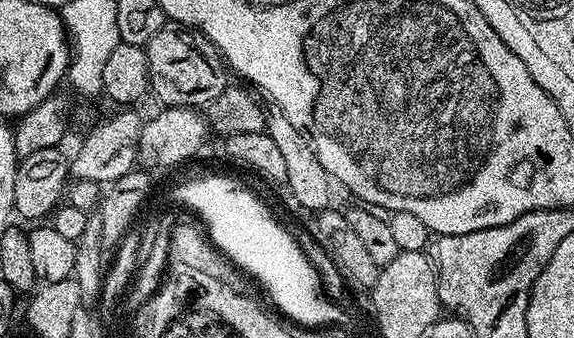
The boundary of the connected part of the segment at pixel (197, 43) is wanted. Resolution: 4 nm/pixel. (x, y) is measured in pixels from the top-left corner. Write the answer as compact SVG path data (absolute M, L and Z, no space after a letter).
M167 22L145 45L150 91L167 107L205 108L228 86L227 68L214 44L200 31Z

